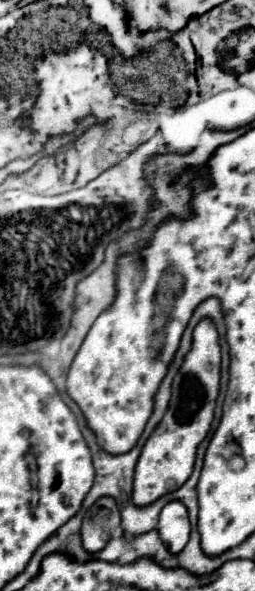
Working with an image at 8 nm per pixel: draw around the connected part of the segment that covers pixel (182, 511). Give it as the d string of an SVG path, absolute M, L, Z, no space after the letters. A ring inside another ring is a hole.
M170 501L158 521L158 533L162 543L168 547L172 555L178 555L188 539L190 539L190 523L188 523L188 511L180 501Z

